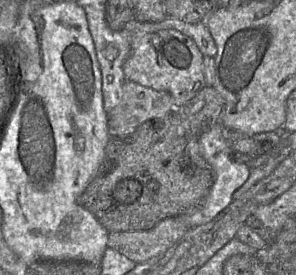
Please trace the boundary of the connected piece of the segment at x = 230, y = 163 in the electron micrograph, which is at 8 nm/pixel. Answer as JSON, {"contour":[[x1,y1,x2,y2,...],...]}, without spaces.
{"contour":[[221,123,213,125,209,130,202,133,198,140,202,156,211,167,214,178,213,184,203,201,197,206,185,212,185,223,190,227,204,225,219,216,234,200,234,192,248,179,251,168,247,164,237,163,232,159,232,150,228,147]]}

